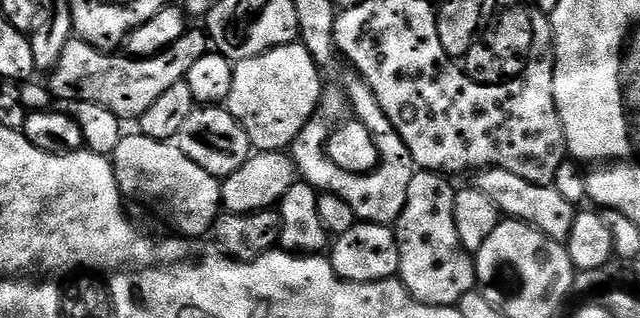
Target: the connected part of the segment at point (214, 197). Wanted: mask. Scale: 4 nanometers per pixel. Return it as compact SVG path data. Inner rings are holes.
M143 134L136 136L121 135L116 149L110 153L112 169L121 193L131 198L136 195L138 199L153 204L160 212L168 215L168 220L177 228L179 235L184 238L204 238L213 231L217 216L222 212L220 199L221 181L194 162L179 146L167 140L155 140Z

